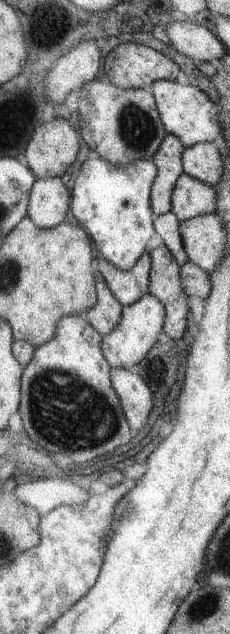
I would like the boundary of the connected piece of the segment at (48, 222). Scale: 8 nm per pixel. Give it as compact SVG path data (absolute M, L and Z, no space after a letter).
M59 177L36 179L28 194L27 214L40 229L56 227L67 212L67 190Z

